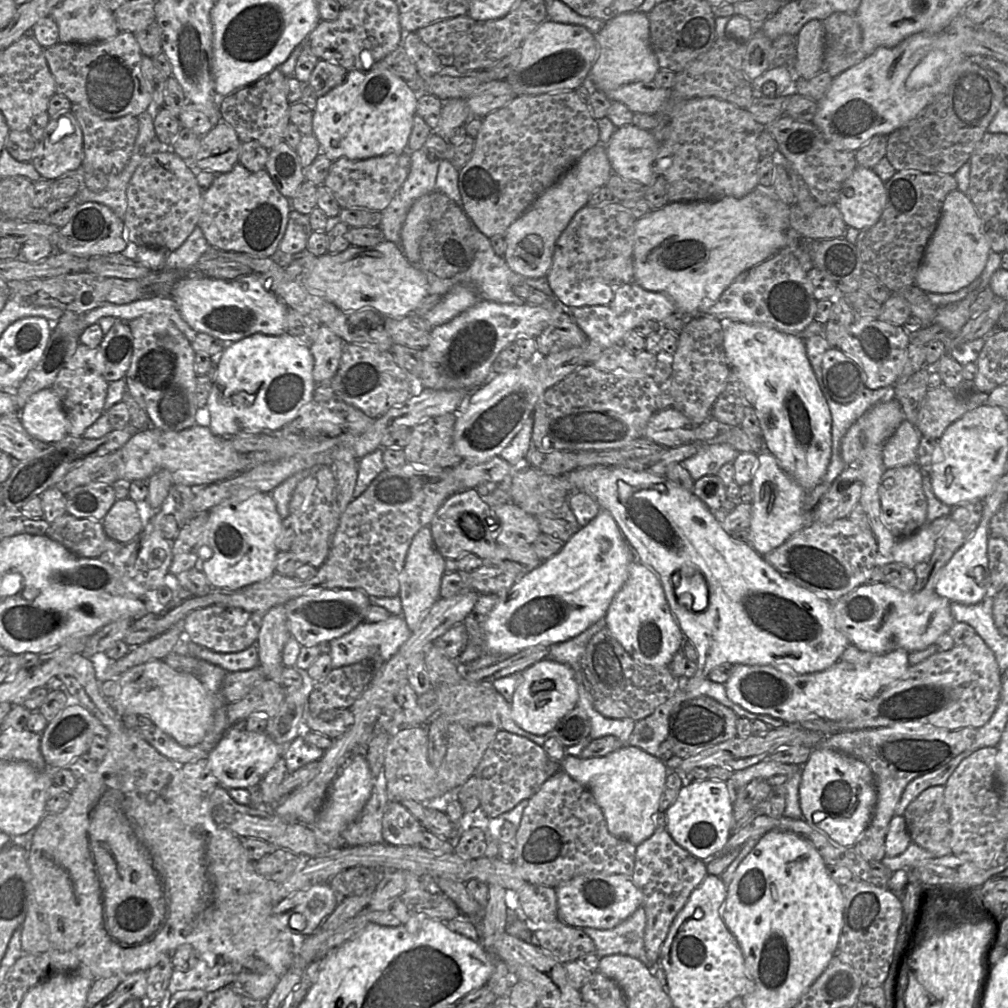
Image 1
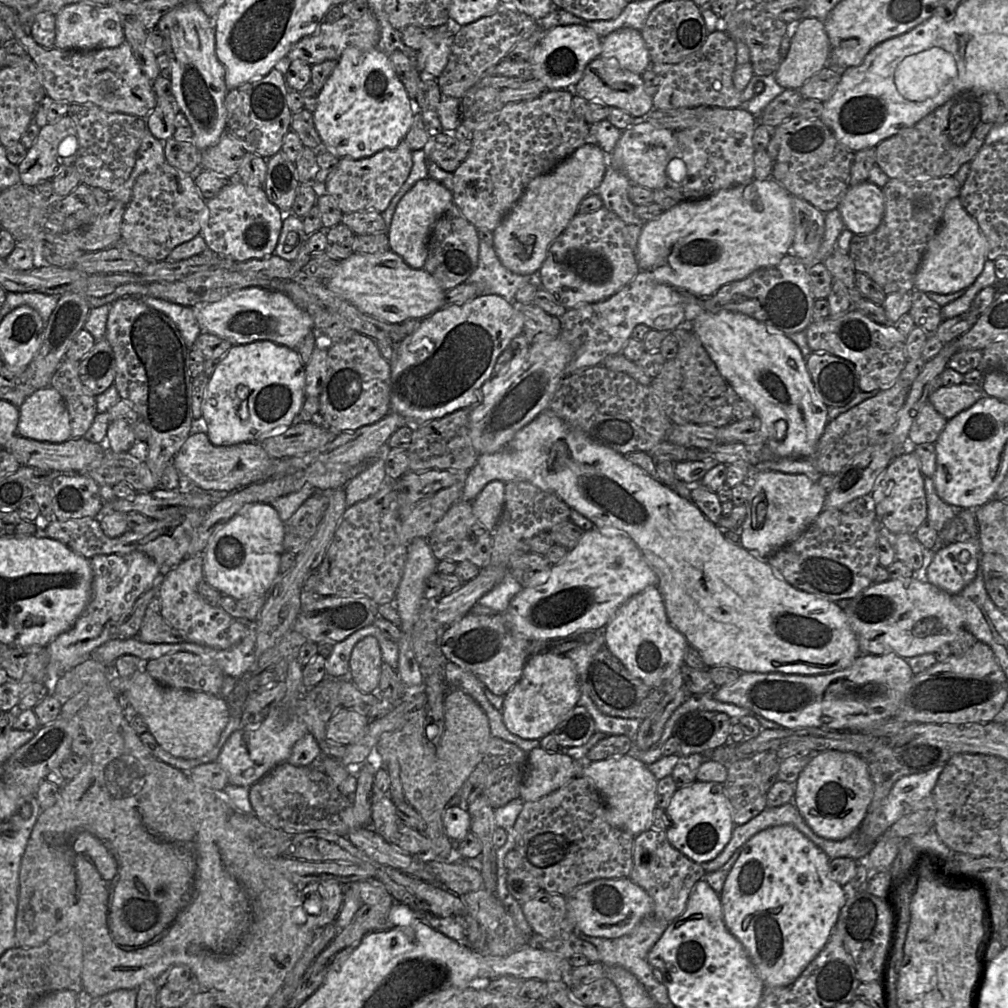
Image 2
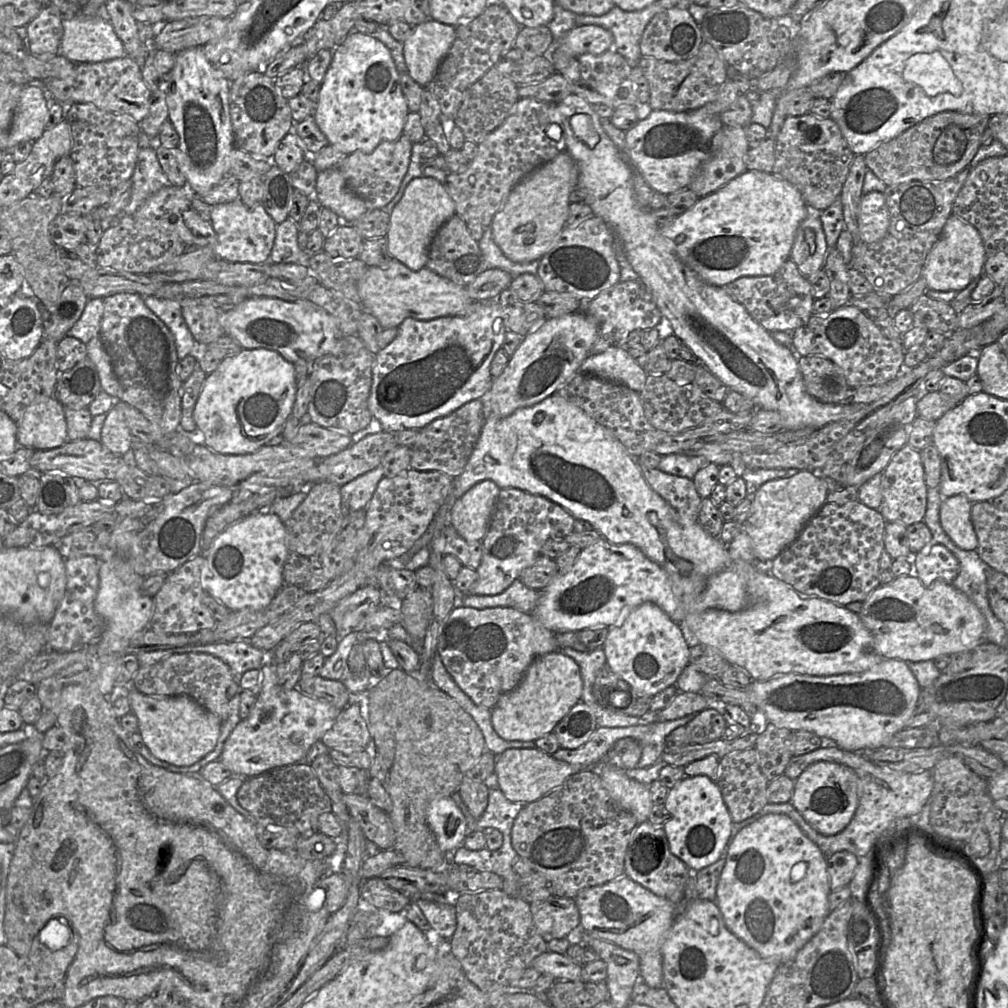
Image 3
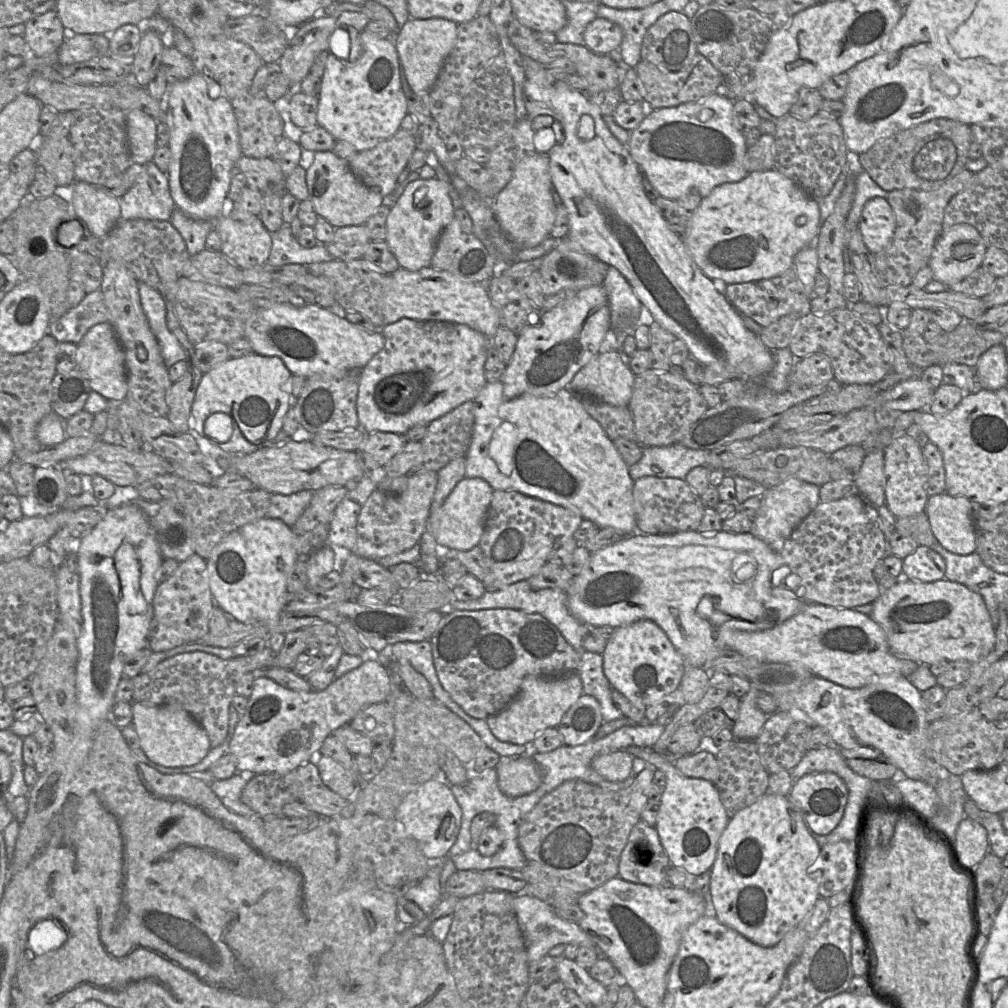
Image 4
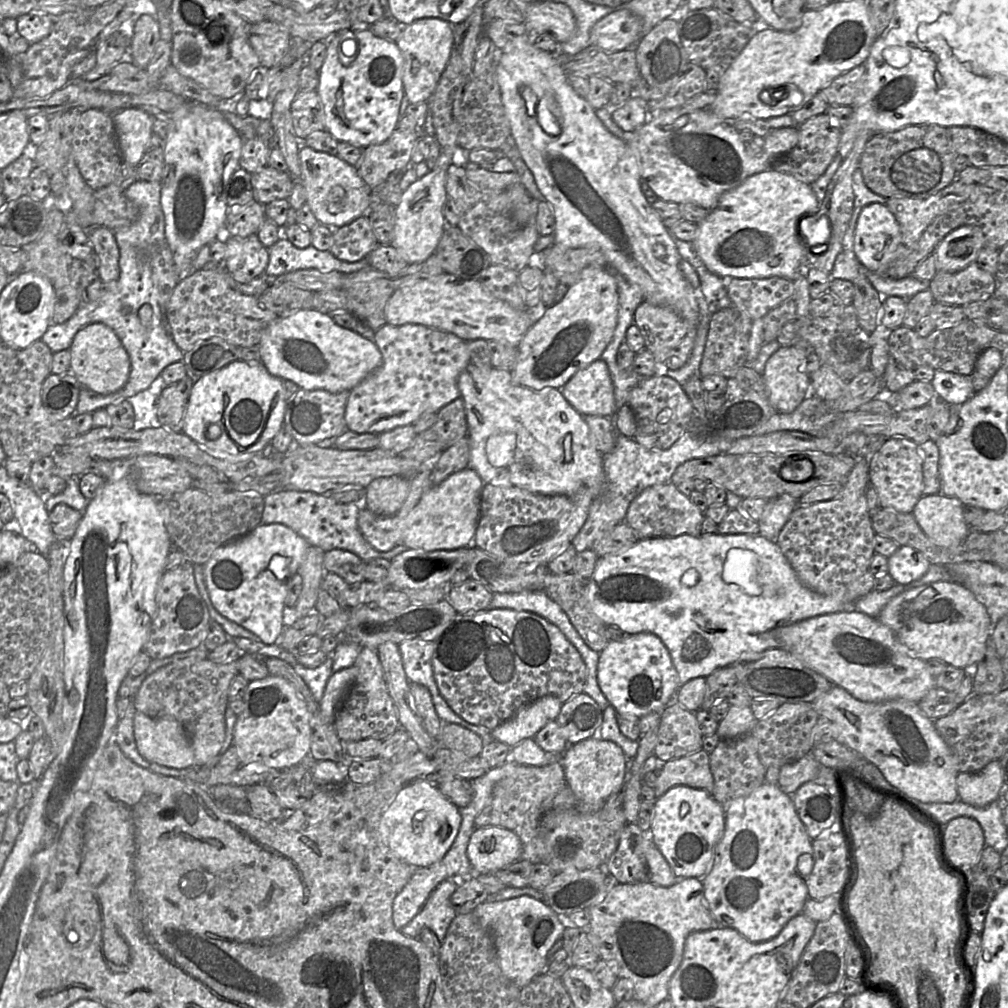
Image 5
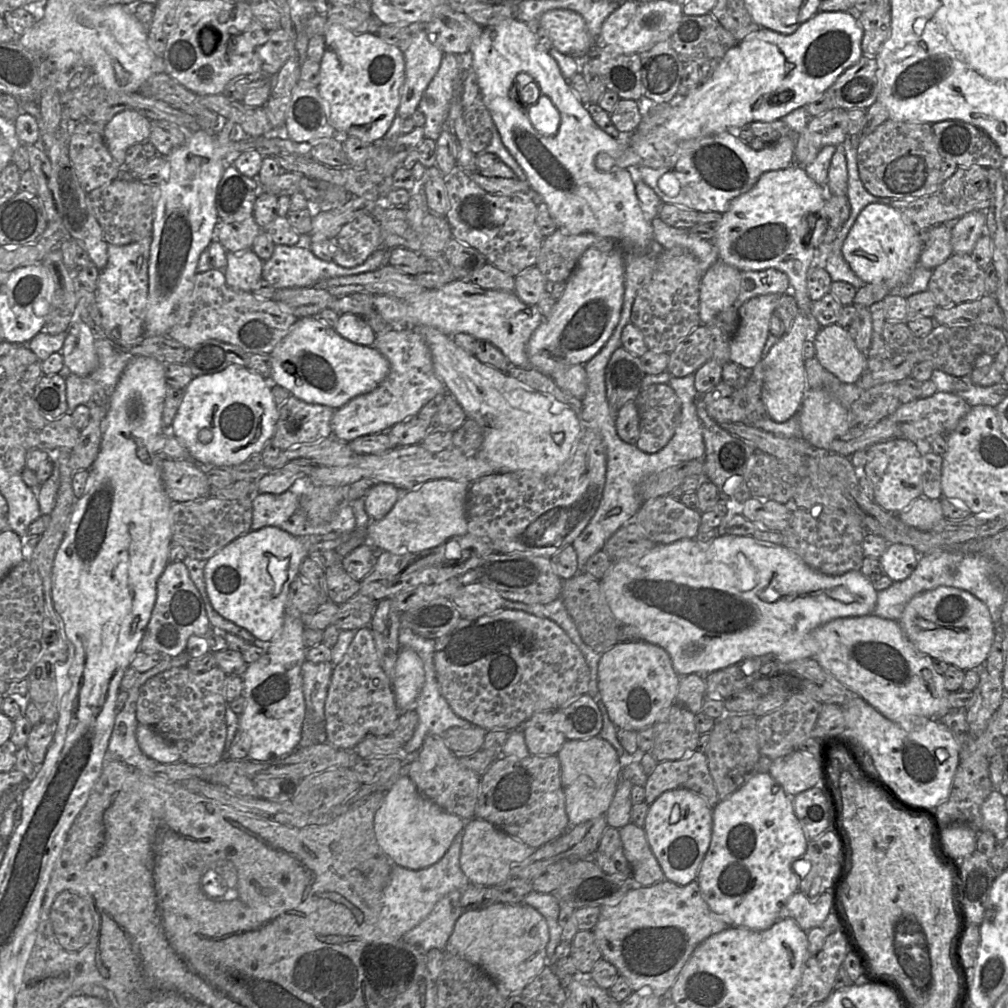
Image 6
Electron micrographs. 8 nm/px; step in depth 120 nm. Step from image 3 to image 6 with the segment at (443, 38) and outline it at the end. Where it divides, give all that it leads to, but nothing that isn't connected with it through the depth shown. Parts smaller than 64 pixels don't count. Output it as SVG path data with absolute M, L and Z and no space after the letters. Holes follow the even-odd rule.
M424 27L413 31L411 42L403 53L405 79L397 114L405 120L418 108L428 84L439 69L444 53L429 41Z

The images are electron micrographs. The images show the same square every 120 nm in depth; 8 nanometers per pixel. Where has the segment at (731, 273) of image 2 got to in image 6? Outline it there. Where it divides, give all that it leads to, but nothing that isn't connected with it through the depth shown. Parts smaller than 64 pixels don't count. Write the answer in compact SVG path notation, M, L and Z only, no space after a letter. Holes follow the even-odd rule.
M792 165L785 169L765 172L749 191L730 203L728 210L722 214L715 228L715 237L712 241L719 258L739 271L761 271L774 268L788 276L791 290L787 294L795 298L798 312L805 315L808 321L807 341L815 340L821 326L811 312L813 302L807 291L807 277L814 258L814 248L805 242L805 237L811 232L808 217L820 212L825 199L826 190L807 175L804 167Z

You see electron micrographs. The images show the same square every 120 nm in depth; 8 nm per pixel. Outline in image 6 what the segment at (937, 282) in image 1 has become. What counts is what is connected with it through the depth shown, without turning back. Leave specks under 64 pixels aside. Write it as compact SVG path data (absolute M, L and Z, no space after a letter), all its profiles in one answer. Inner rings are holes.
M986 211L967 213L952 224L951 242L955 254L970 255L978 239L986 232Z

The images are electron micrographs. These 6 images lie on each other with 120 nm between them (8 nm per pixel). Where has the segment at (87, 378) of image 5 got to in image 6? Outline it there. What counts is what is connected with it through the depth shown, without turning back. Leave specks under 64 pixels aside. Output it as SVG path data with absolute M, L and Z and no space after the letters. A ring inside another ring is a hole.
M75 307L67 337L61 349L67 373L89 376L98 367L95 336Z

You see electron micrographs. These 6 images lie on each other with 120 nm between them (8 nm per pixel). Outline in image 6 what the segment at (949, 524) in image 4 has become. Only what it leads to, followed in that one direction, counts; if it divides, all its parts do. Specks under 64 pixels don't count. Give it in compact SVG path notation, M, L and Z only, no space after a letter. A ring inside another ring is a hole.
M925 496L917 498L898 516L903 523L921 531L931 531L935 524L944 519L940 499Z

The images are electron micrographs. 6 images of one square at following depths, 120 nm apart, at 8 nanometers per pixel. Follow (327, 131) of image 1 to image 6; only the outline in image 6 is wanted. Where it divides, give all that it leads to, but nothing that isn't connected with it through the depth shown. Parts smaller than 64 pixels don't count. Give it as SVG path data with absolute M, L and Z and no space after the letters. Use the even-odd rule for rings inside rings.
M331 24L323 38L325 51L320 61L317 89L326 103L331 125L342 137L353 136L370 143L382 139L397 115L401 87L405 79L404 53L376 34L353 33L338 24Z

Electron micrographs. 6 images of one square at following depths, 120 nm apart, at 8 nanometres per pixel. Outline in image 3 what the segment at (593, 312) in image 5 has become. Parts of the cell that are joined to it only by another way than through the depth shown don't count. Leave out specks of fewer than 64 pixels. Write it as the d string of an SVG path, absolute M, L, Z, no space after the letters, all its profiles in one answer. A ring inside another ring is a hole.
M579 311L546 318L523 338L502 374L492 380L484 398L484 422L490 415L504 418L519 408L533 406L555 394L579 371L581 364L591 354L598 328L593 317Z

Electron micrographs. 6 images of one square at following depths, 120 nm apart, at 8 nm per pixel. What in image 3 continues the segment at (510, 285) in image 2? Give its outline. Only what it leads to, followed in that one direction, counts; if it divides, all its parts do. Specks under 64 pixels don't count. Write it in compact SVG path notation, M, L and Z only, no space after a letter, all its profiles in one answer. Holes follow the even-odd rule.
M490 226L484 228L478 244L483 256L484 271L499 268L507 271L513 278L523 273L537 274L540 260L517 263L507 258L495 243Z

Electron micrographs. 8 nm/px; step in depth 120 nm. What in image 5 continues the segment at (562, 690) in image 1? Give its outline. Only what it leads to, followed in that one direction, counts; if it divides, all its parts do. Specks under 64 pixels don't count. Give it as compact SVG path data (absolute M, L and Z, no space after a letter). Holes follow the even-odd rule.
M542 696L492 729L492 737L508 746L514 746L526 738L534 738L548 722L557 719L562 704L556 696Z

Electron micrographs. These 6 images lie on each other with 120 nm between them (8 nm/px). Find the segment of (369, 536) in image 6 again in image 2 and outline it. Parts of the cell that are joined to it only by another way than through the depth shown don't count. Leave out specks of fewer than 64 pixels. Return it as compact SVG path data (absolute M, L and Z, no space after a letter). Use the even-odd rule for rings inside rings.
M500 480L489 482L471 502L478 521L488 531L493 531L501 516L505 502L505 484Z

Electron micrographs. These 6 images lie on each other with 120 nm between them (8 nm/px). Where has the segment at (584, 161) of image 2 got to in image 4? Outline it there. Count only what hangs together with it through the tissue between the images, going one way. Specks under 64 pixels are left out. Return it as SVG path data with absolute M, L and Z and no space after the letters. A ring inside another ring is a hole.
M547 153L527 155L516 164L510 181L493 201L500 228L516 248L534 247L551 237L556 209L554 193Z

